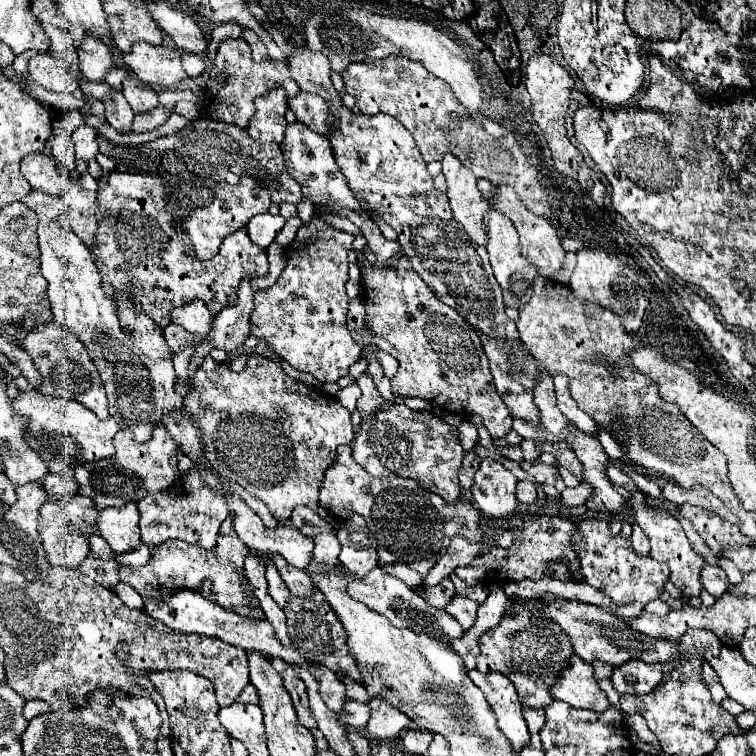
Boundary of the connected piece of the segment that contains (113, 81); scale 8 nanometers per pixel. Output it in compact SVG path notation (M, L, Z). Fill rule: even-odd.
M111 69L107 73L107 83L113 87L113 89L121 89L123 87L123 81L125 81L125 71L123 69Z

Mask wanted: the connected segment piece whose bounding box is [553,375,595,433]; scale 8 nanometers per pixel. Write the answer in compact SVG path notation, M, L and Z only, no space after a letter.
M555 375L553 377L555 381L555 395L557 395L557 407L561 409L561 413L575 425L579 427L581 431L585 433L593 433L595 431L595 421L585 413L581 411L575 401L571 399L571 393L569 393L569 387L567 387L567 377L565 375Z

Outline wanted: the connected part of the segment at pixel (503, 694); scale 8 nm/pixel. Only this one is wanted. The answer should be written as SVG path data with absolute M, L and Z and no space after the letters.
M477 669L467 673L469 679L483 691L487 703L499 719L501 733L519 753L529 743L529 729L523 719L523 709L513 683L503 673L481 673Z

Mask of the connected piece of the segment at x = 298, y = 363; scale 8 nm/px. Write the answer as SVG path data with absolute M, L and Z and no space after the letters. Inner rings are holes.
M319 217L309 225L303 225L299 233L309 239L293 241L287 247L289 261L281 277L275 285L255 295L251 335L271 343L275 353L279 353L293 369L311 373L321 383L335 383L339 377L347 375L361 353L359 343L347 329L349 297L345 293L345 281L349 279L347 251L351 249L353 235L329 227Z

